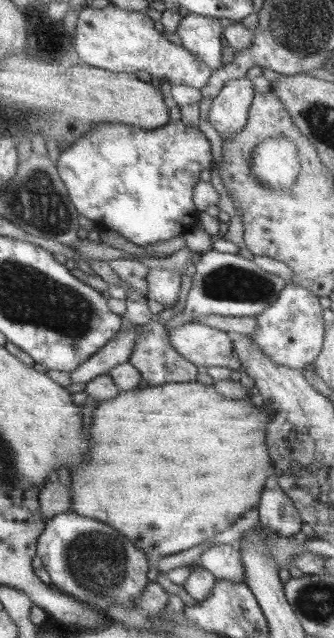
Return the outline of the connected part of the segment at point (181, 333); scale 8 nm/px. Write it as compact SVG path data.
M193 321L167 330L171 347L197 367L227 367L237 370L241 361L226 332L199 321Z

